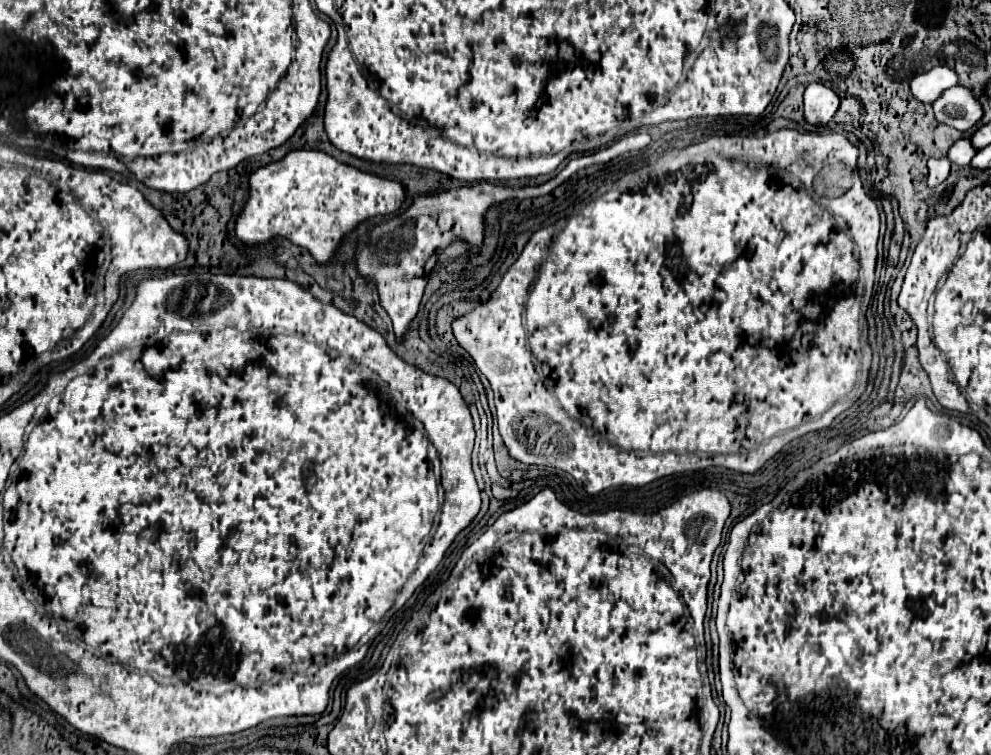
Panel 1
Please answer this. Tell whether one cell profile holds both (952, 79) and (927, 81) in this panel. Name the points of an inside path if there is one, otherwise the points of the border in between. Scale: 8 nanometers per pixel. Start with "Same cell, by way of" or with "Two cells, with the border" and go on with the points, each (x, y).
Same cell, by way of (939, 82)

